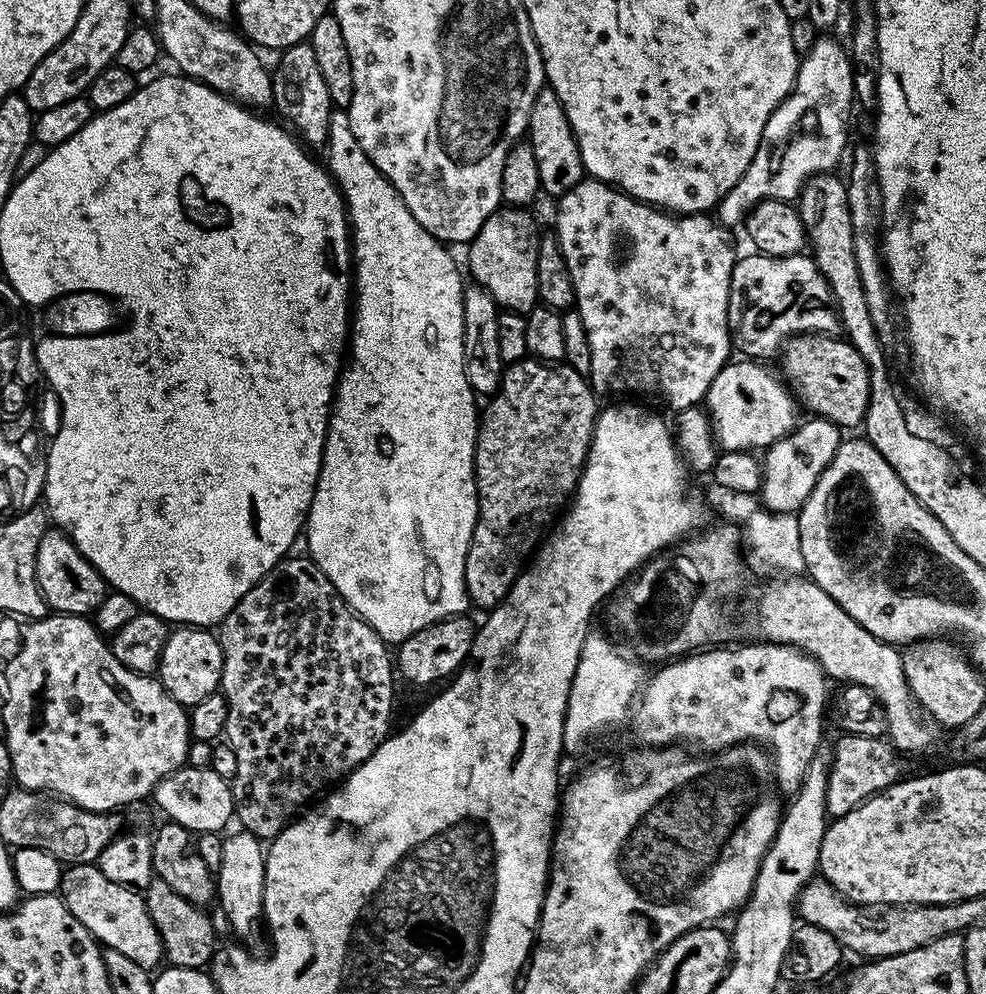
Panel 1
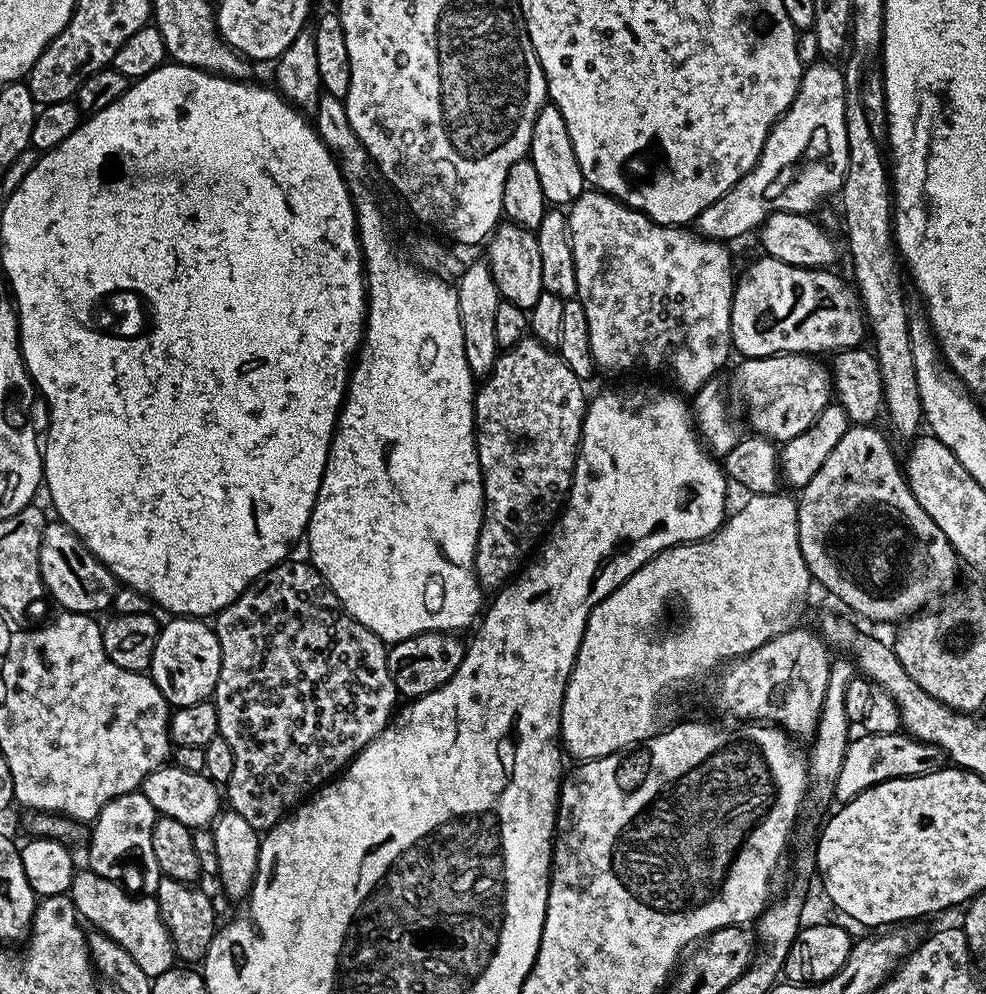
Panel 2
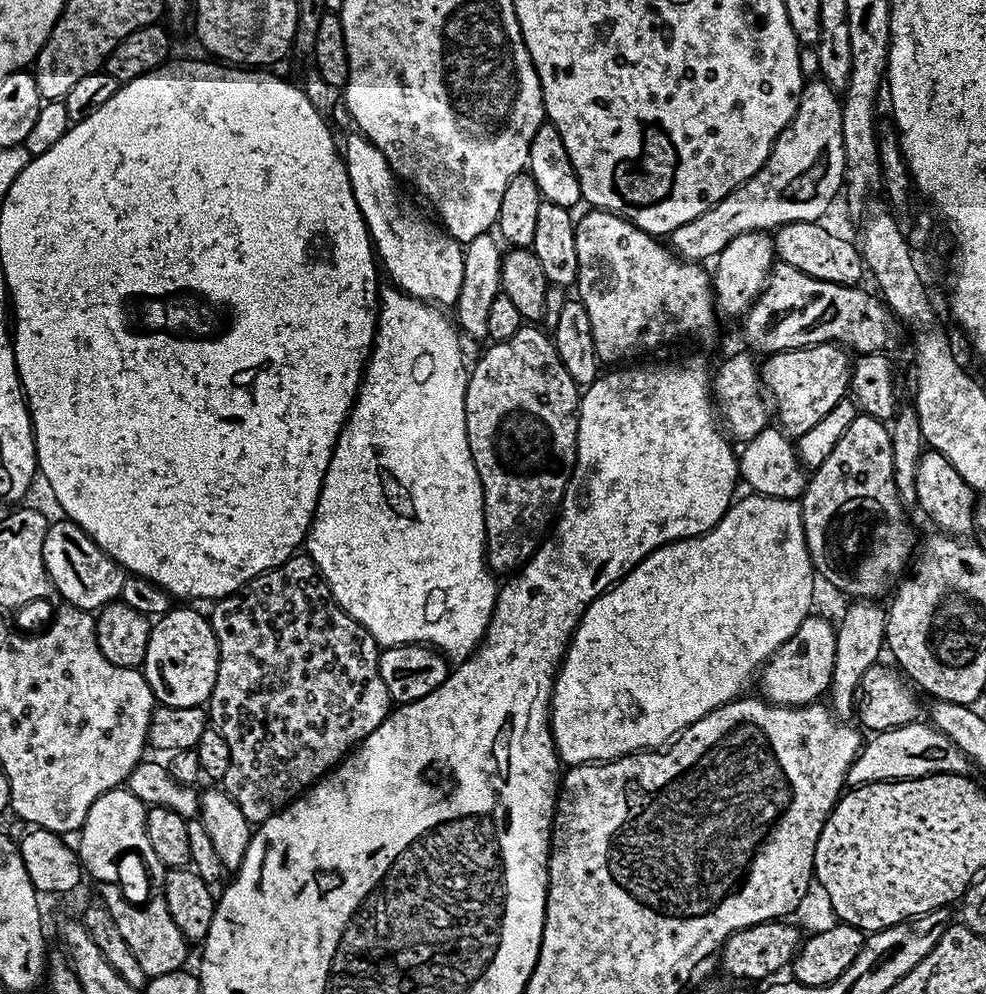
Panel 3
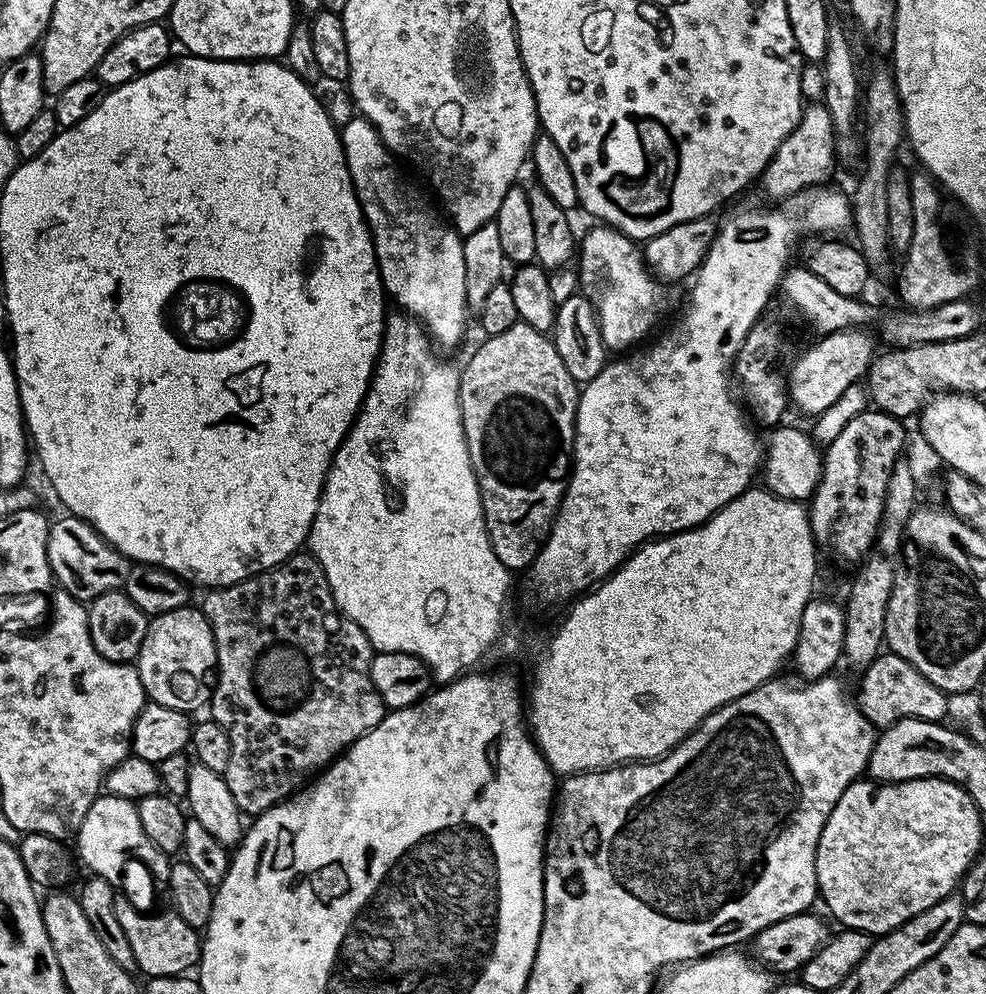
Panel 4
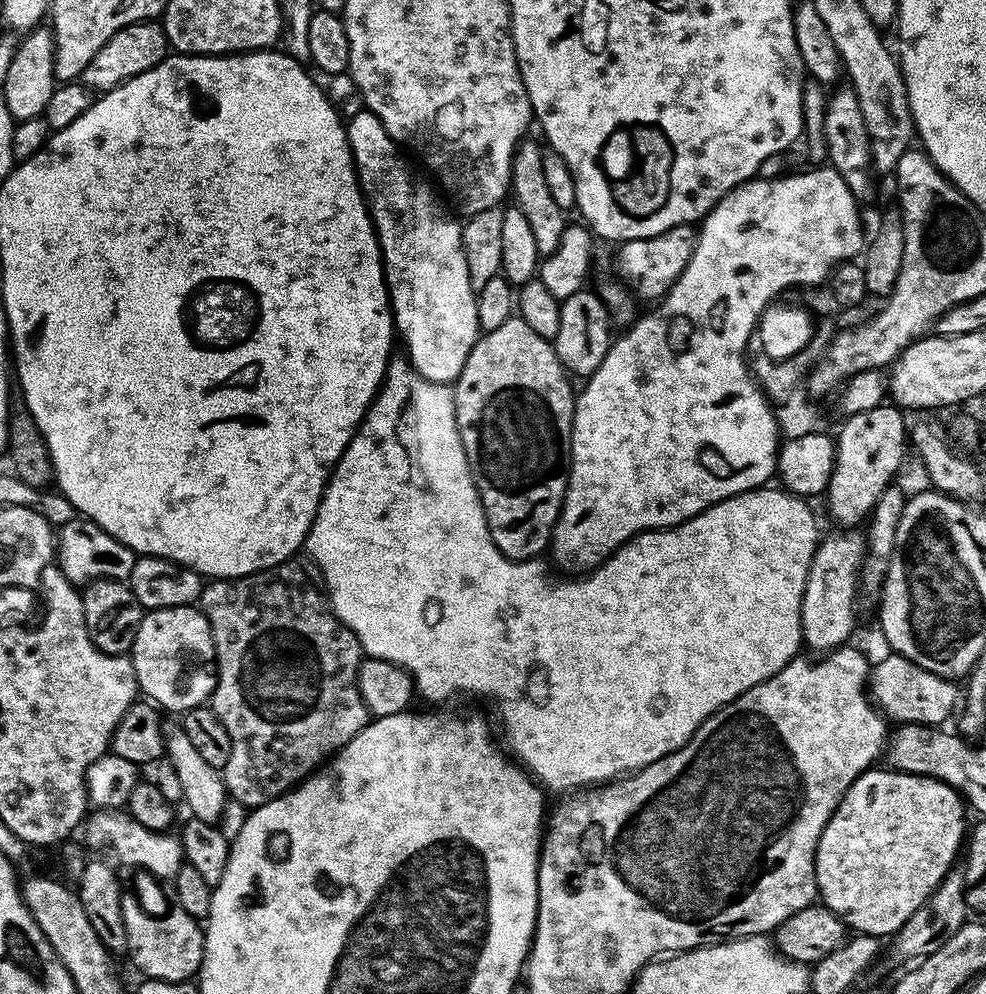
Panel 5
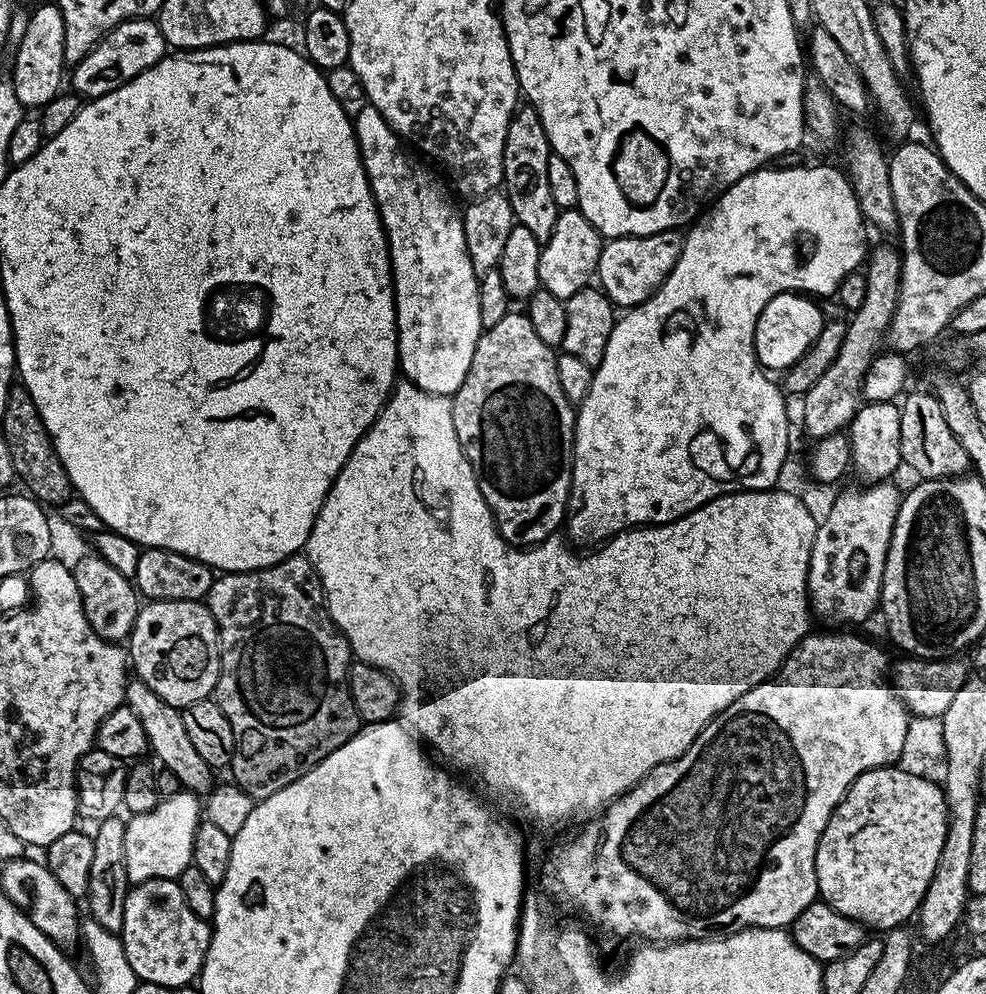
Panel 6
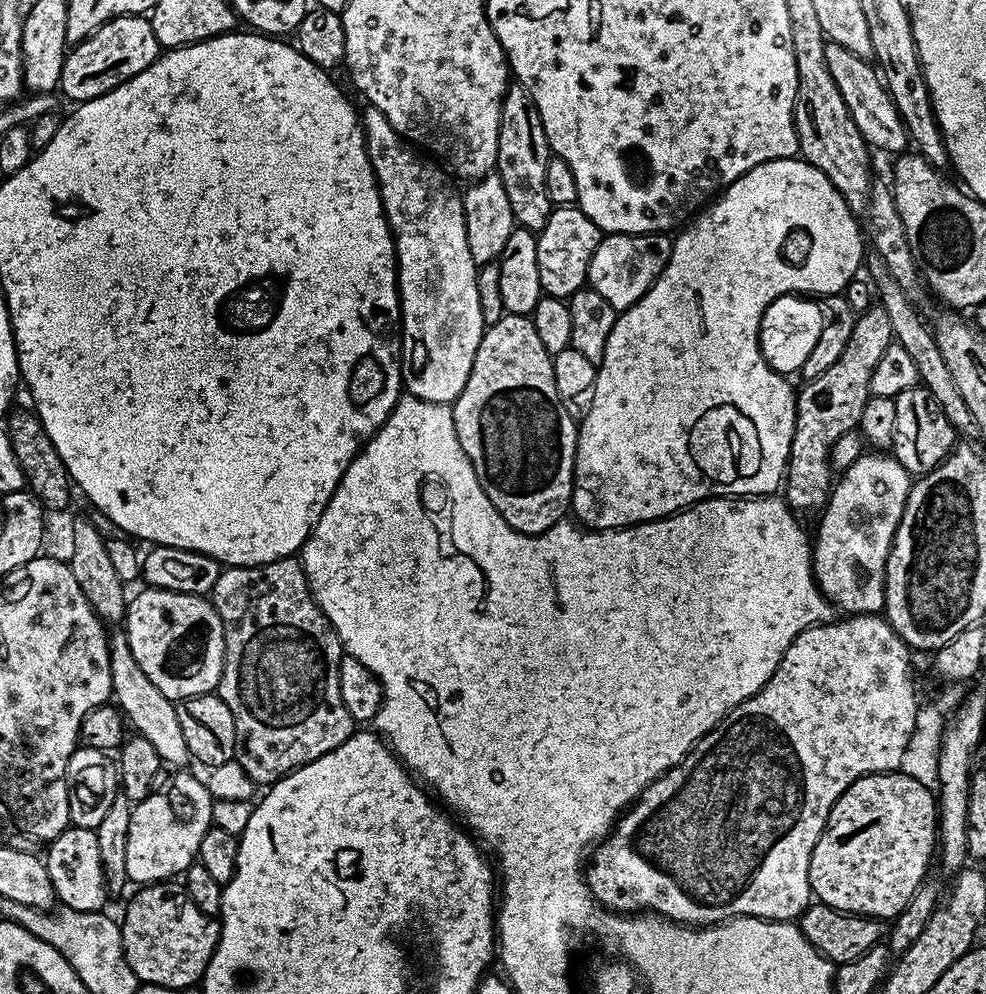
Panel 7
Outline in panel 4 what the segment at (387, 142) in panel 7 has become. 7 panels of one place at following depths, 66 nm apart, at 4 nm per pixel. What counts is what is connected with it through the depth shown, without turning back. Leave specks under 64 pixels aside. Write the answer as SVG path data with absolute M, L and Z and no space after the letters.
M359 114L353 115L353 120L348 120L339 129L340 145L344 151L344 157L346 158L346 166L350 170L350 178L352 179L352 185L356 187L356 197L360 200L360 209L364 211L364 221L368 224L368 229L372 232L372 241L374 242L374 250L376 251L376 261L380 267L380 281L384 283L384 291L389 297L392 296L396 299L397 309L403 310L412 319L420 321L424 326L424 331L428 333L429 337L437 345L440 344L444 348L452 348L460 339L464 336L464 323L468 320L470 315L470 309L466 302L466 262L462 262L462 254L464 253L464 241L459 232L455 228L451 227L449 221L445 219L439 211L435 212L432 208L427 208L426 205L420 204L424 200L424 196L415 188L412 184L407 184L406 181L400 177L400 172L395 168L395 164L398 164L397 157L392 155L387 146L382 142L382 138L378 134L378 130L365 116Z

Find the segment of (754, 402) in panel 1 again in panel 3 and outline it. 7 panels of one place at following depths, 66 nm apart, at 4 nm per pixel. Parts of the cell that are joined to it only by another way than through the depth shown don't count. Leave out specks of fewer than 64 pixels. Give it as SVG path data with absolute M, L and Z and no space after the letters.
M814 344L811 348L791 348L789 352L773 352L765 359L768 361L762 364L762 384L770 393L770 400L774 405L775 419L776 416L780 419L780 421L778 421L779 427L783 429L789 437L799 438L802 434L806 434L806 430L810 430L810 426L818 426L818 422L822 422L822 418L826 418L826 414L830 414L830 410L834 410L834 406L838 406L838 402L845 399L846 393L850 388L850 377L852 375L852 364L850 363L850 356L848 360L847 355L849 356L849 353L839 344Z

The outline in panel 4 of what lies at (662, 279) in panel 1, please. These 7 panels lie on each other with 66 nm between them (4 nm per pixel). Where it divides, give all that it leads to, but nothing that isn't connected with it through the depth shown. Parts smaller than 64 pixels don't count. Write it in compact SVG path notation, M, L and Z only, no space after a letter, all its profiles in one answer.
M595 227L582 236L578 244L578 288L594 306L605 348L620 354L639 345L636 343L659 322L660 315L668 308L668 292L648 271L637 241L617 228Z

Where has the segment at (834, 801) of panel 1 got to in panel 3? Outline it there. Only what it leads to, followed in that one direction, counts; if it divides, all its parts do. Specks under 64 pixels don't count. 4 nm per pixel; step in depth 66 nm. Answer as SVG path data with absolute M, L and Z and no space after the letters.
M915 722L886 729L873 735L872 741L865 743L848 771L847 783L877 784L883 780L917 780L923 776L937 776L949 772L963 776L969 771L970 761L967 756L928 722Z

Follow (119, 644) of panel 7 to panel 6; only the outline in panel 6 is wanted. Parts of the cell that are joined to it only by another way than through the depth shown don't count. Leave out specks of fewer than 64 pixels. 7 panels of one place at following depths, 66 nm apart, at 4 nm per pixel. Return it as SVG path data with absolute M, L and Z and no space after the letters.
M138 678L128 681L128 689L124 695L126 706L138 714L142 726L146 730L148 746L151 755L156 755L164 763L164 768L177 780L181 789L197 794L208 794L214 787L214 769L202 759L202 754L190 742L190 737L186 735L186 722L182 722L181 709L175 708L173 704L167 704L146 682Z

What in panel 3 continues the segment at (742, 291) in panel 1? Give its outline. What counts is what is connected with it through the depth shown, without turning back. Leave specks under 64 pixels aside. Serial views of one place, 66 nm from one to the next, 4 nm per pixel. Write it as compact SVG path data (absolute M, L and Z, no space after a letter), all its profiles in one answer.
M773 263L764 287L742 316L747 347L763 354L811 348L814 344L839 344L856 354L884 352L896 336L898 321L879 295L871 296L862 289L810 278L794 266Z

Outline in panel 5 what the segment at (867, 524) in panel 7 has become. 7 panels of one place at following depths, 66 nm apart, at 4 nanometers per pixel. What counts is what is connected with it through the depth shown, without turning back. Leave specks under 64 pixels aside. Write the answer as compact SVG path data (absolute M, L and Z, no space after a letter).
M840 530L840 533L837 536L828 536L819 541L816 545L816 553L812 556L812 561L810 562L810 570L808 571L808 586L804 590L804 601L802 602L802 610L800 611L800 625L802 626L802 630L804 631L804 635L802 637L803 643L805 645L808 644L813 648L813 653L816 654L827 654L832 651L834 648L843 648L845 645L849 643L848 640L852 636L852 631L856 628L856 592L858 596L858 585L860 582L860 569L864 567L864 558L866 555L866 540L863 535L860 536L856 533L856 530Z

